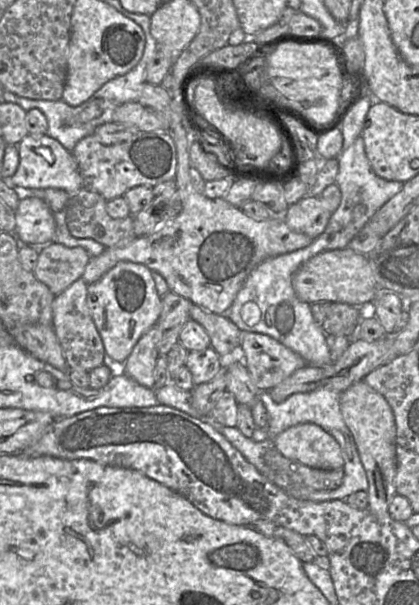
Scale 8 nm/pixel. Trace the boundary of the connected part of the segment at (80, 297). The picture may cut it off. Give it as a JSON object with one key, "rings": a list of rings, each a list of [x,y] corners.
{"rings":[[[82,278],[55,296],[52,302],[52,328],[62,348],[69,370],[87,373],[104,365],[105,351],[100,335],[90,317],[86,305],[87,286]]]}

